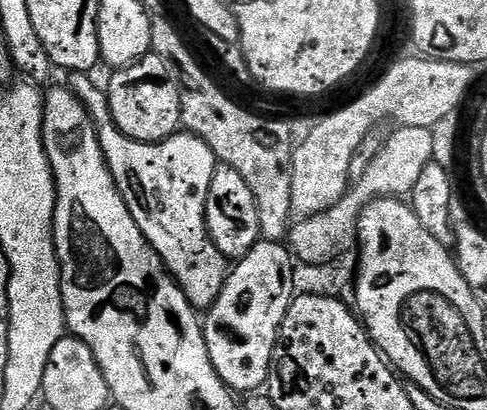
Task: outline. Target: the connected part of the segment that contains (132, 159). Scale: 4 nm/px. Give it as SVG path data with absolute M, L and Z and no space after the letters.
M86 73L71 74L68 86L94 122L100 149L104 153L118 191L124 197L124 205L128 205L128 213L132 213L136 225L140 225L140 233L144 233L154 252L162 259L166 270L174 276L179 289L186 294L189 303L195 309L209 309L220 297L228 274L228 260L220 253L220 249L216 249L216 245L210 240L210 230L206 228L206 202L214 171L220 165L219 159L198 135L175 133L167 139L161 139L159 143L141 143L129 139L114 124L110 107L106 103L105 90L101 86L98 88L90 78Z

